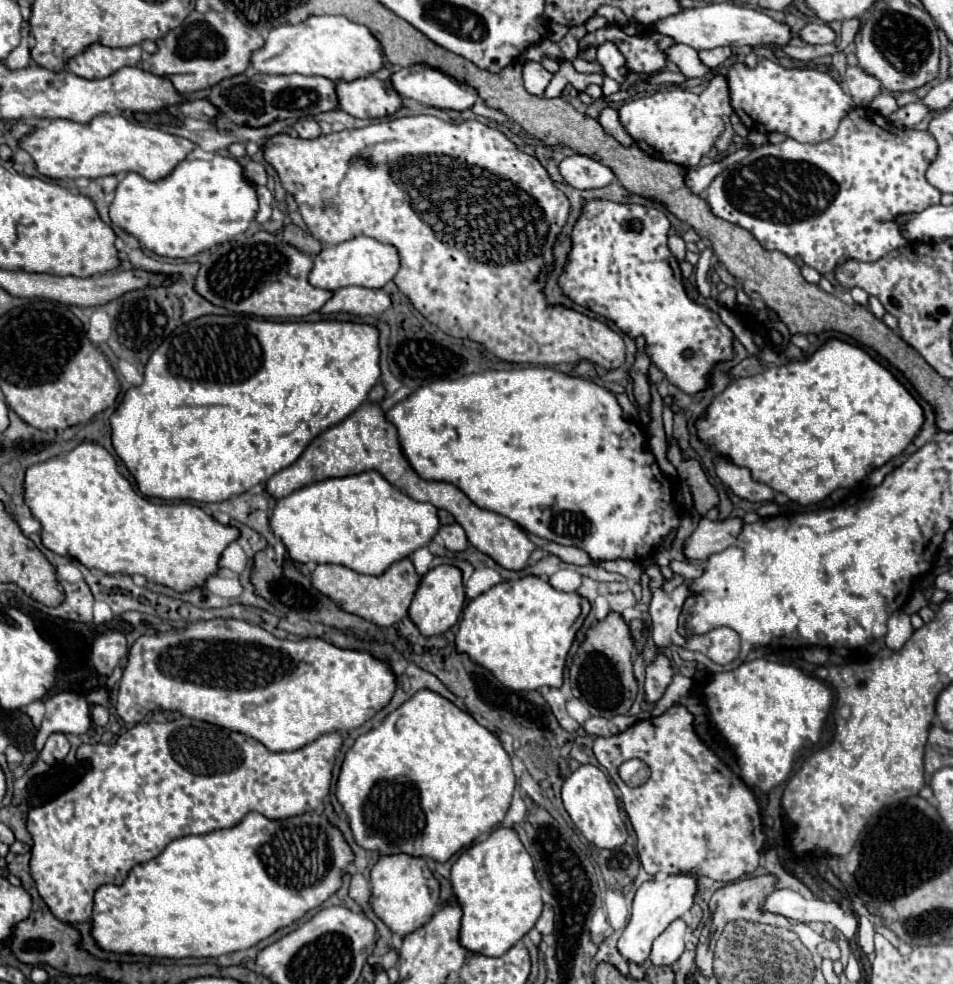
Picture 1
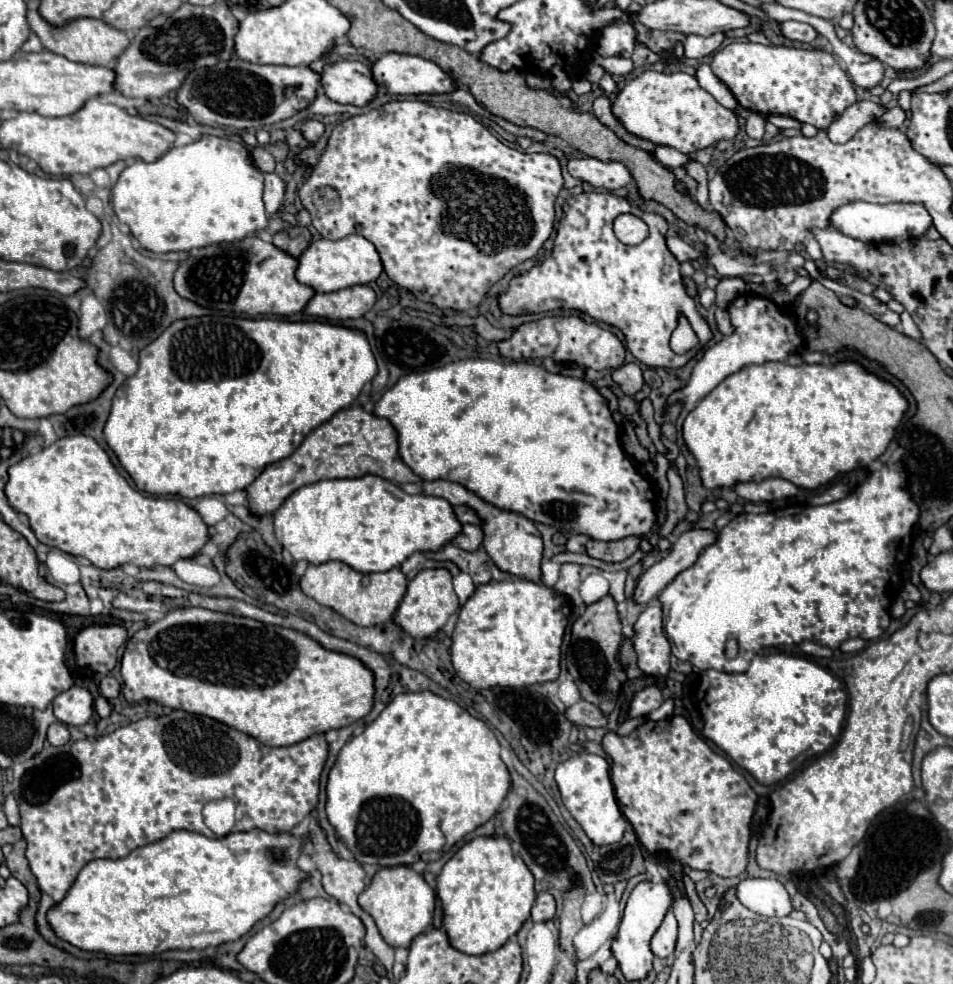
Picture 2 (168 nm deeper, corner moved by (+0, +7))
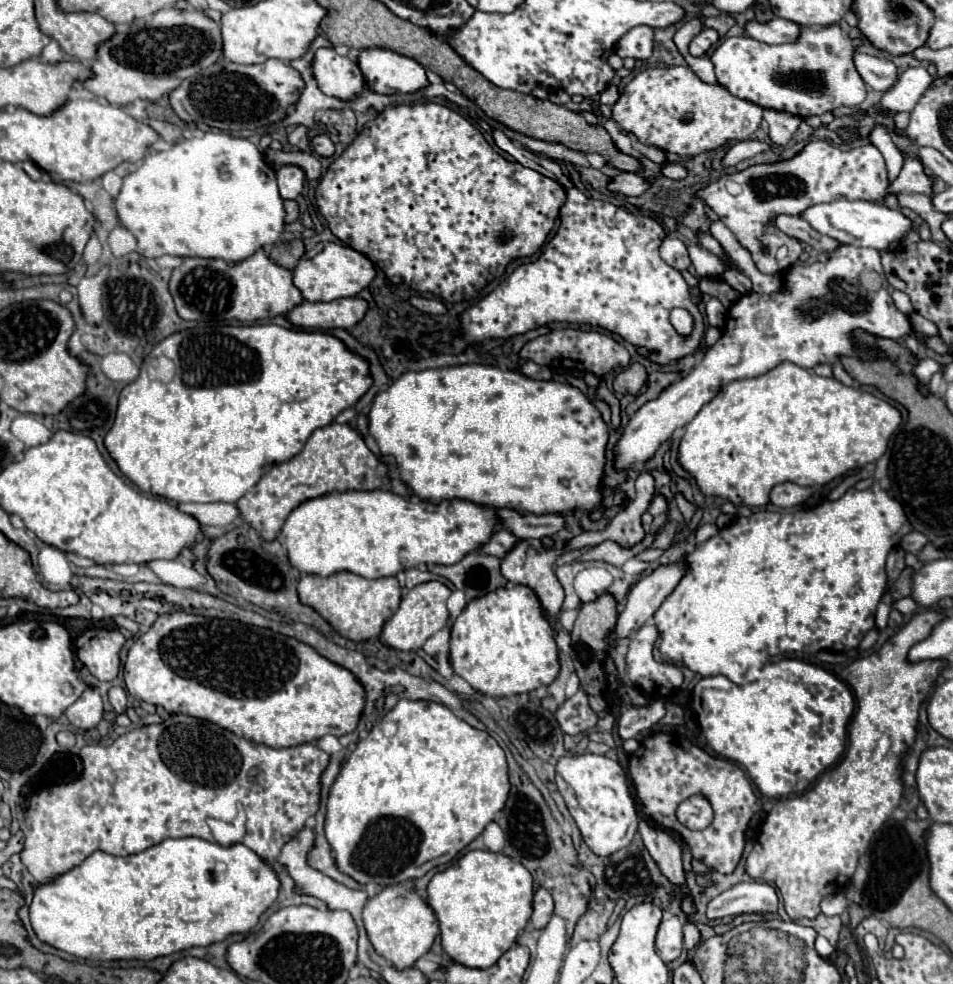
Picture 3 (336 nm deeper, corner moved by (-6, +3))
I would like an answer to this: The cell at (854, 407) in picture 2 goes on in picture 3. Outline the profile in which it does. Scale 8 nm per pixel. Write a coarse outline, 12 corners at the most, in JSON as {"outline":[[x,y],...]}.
{"outline":[[791,362],[685,426],[705,496],[763,508],[879,460],[901,412]]}

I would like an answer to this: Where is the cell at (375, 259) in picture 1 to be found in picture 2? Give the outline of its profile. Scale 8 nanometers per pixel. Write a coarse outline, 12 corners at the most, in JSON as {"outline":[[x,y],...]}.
{"outline":[[363,236],[315,240],[297,280],[315,292],[369,284],[383,272]]}

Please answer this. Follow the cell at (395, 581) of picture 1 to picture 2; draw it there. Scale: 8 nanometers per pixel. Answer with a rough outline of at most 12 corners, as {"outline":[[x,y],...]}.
{"outline":[[343,562],[309,566],[301,590],[359,626],[393,618],[407,578]]}

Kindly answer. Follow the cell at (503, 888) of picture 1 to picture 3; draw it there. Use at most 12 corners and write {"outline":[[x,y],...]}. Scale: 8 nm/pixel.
{"outline":[[471,850],[427,902],[447,956],[489,968],[533,912],[533,876]]}

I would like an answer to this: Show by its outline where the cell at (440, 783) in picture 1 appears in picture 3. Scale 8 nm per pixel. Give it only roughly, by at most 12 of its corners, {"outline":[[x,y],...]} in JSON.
{"outline":[[399,700],[331,786],[339,870],[421,878],[505,806],[505,752]]}

